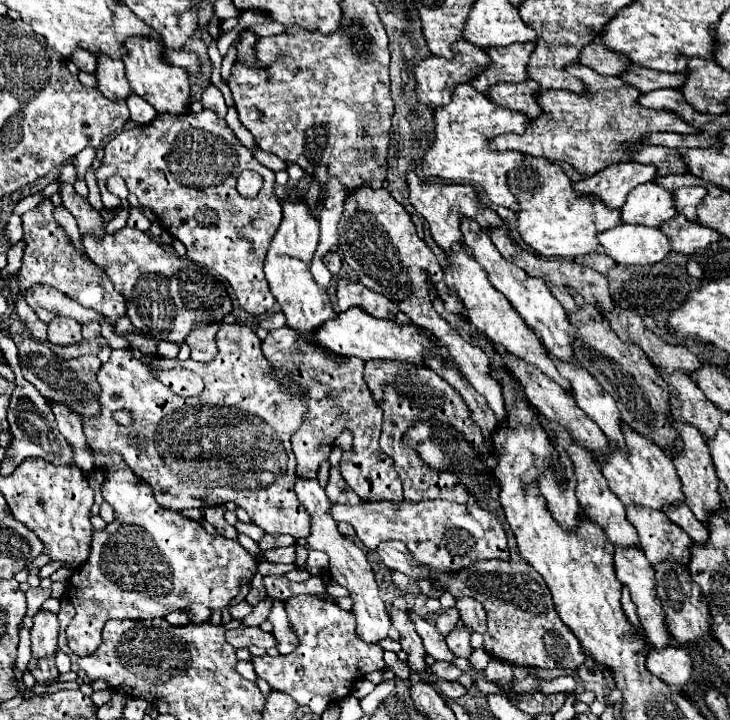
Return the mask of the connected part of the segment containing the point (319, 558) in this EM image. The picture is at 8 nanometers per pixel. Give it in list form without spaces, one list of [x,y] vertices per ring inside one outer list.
[[[309,549],[305,569],[312,575],[329,571],[329,558],[326,553]]]

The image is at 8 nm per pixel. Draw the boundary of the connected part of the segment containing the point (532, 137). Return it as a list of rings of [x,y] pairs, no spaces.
[[[584,65],[566,67],[568,73],[582,79],[588,85],[586,95],[576,95],[572,91],[542,91],[540,105],[544,117],[532,121],[532,127],[524,135],[518,135],[518,145],[522,147],[542,147],[544,157],[552,161],[566,161],[578,173],[594,175],[606,165],[628,161],[630,153],[624,145],[636,145],[640,139],[658,131],[672,131],[676,123],[682,123],[682,117],[668,109],[648,109],[640,107],[640,91],[620,77],[604,77],[596,71],[590,71]]]

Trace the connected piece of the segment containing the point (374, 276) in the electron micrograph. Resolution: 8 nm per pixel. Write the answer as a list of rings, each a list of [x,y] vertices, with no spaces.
[[[364,183],[348,195],[348,199],[344,201],[344,213],[338,223],[338,251],[344,257],[344,261],[354,269],[358,281],[362,281],[370,291],[388,295],[388,299],[398,303],[400,311],[406,313],[414,325],[432,331],[440,339],[440,343],[450,349],[450,355],[458,363],[460,371],[474,385],[474,389],[486,397],[488,405],[496,413],[496,419],[504,421],[506,411],[504,411],[502,389],[500,383],[490,377],[490,359],[488,355],[484,355],[484,351],[478,345],[464,341],[458,335],[458,331],[452,329],[434,311],[432,301],[428,297],[428,277],[424,275],[424,271],[430,273],[430,281],[436,285],[446,309],[460,315],[464,313],[456,293],[450,291],[448,285],[444,283],[444,275],[442,275],[444,271],[436,261],[434,253],[418,237],[410,213],[392,197],[390,191],[386,191],[384,187],[374,189],[368,183]]]

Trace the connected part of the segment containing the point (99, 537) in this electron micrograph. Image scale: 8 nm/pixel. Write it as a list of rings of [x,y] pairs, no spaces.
[[[94,451],[94,465],[104,471],[102,497],[114,507],[114,521],[104,531],[94,533],[88,561],[72,573],[66,585],[66,597],[76,609],[74,619],[66,627],[68,647],[74,655],[92,655],[100,645],[100,631],[110,619],[156,619],[166,617],[170,611],[186,609],[192,603],[202,603],[210,609],[224,609],[238,595],[238,581],[242,577],[254,577],[258,563],[250,553],[242,549],[238,541],[210,535],[198,521],[158,505],[152,487],[132,471],[128,473],[128,465],[122,455],[102,455]]]

